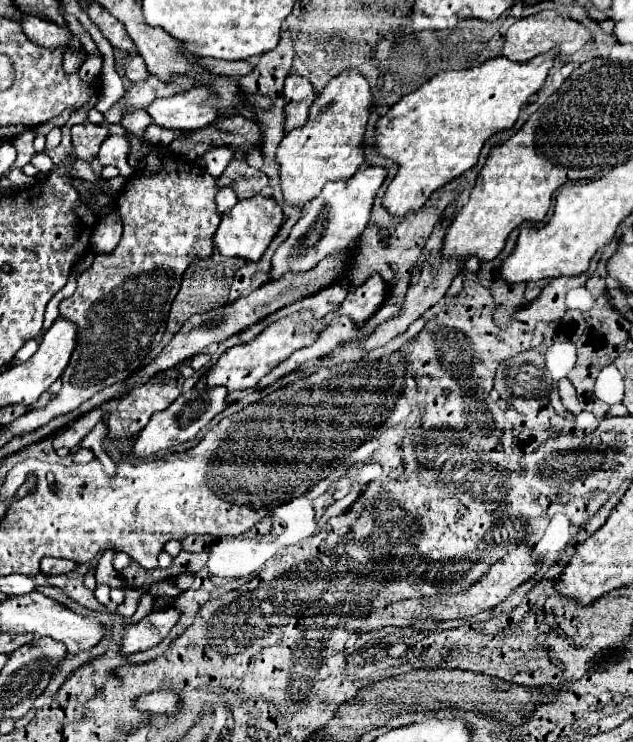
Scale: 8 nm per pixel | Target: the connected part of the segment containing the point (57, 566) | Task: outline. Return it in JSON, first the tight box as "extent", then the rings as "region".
{"extent":[40,557,78,575],"region":[[[54,557],[42,559],[42,563],[40,563],[40,569],[42,569],[44,575],[70,573],[74,567],[78,567],[78,563],[74,563],[74,561],[70,561],[70,559],[54,559]]]}

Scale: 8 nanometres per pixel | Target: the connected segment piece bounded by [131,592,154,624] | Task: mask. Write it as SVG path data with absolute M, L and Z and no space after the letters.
M145 592L139 602L138 608L135 614L131 618L131 622L136 624L140 622L148 613L151 613L153 609L154 598Z

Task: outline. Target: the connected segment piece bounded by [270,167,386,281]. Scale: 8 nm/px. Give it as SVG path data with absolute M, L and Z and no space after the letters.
M364 167L364 171L356 171L350 179L326 183L322 193L308 203L308 207L304 209L304 215L292 227L288 239L276 249L272 257L270 281L278 281L286 273L308 271L316 267L324 257L342 253L350 245L354 245L368 223L374 195L380 189L384 177L386 177L384 169Z

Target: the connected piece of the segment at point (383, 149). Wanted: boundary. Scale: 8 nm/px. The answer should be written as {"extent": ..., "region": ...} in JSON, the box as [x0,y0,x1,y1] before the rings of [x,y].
{"extent":[374,49,558,219],"region":[[[550,49],[548,53],[536,55],[526,63],[496,57],[488,59],[480,67],[472,67],[466,71],[442,71],[434,79],[430,79],[424,87],[420,87],[410,95],[404,95],[396,105],[392,105],[390,111],[376,123],[376,141],[374,141],[376,153],[398,165],[398,173],[388,185],[386,195],[382,199],[382,207],[392,217],[404,219],[416,213],[436,189],[440,189],[448,181],[460,177],[464,171],[474,167],[486,139],[496,131],[510,129],[518,119],[522,105],[542,87],[556,55],[558,49]]]}

